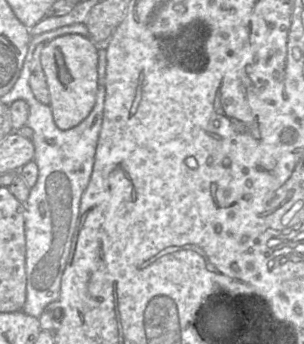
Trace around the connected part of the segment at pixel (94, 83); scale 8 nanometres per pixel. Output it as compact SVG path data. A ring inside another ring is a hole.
M67 34L46 44L41 65L46 77L53 119L61 130L80 124L94 107L98 91L98 45L90 37Z

